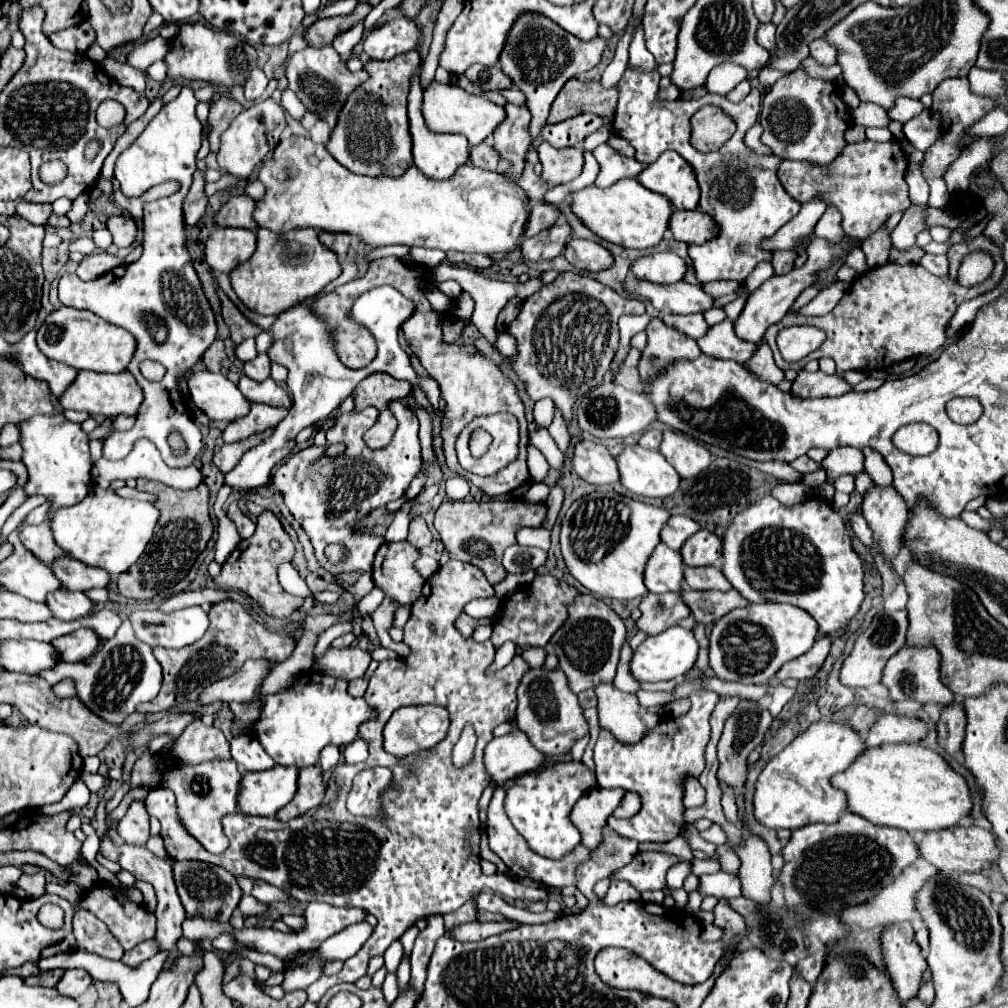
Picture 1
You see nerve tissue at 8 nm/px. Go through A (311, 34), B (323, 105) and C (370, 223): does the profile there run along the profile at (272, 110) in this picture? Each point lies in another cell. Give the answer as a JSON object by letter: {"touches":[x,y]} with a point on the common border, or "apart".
{"A":"apart","B":"apart","C":{"touches":[271,152]}}

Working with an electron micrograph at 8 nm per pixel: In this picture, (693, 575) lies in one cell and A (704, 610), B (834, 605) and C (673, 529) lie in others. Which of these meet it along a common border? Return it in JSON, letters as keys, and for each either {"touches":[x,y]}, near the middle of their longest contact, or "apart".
{"A":{"touches":[708,589]},"B":{"touches":[726,578]},"C":"apart"}

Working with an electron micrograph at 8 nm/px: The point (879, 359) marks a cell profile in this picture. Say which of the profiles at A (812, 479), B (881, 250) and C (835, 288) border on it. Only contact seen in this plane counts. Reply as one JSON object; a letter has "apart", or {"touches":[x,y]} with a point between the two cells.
{"A":"apart","B":{"touches":[878,265]},"C":{"touches":[831,310]}}

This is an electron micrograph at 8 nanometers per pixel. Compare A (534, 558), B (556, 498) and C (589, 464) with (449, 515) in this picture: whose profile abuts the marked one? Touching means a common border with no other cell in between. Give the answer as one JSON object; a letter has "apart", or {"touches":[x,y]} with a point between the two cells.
{"A":{"touches":[502,557]},"B":{"touches":[545,514]},"C":"apart"}

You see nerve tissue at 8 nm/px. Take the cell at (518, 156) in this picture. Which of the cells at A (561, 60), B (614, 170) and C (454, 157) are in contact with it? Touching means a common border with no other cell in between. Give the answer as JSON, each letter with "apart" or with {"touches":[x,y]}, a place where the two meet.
{"A":{"touches":[528,130]},"B":"apart","C":"apart"}

